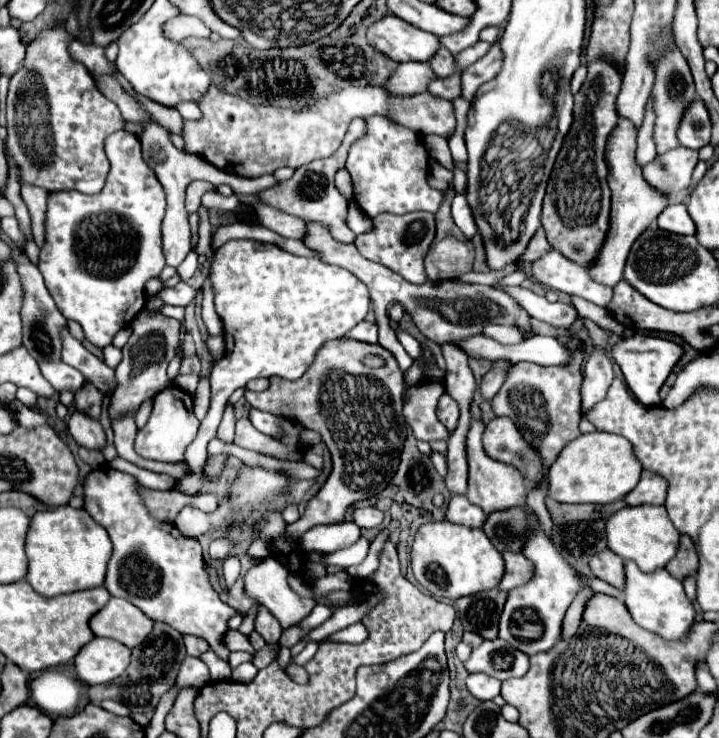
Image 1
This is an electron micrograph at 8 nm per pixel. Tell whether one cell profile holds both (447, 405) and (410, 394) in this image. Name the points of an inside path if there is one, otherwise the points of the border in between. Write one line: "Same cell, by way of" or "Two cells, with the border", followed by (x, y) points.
Two cells, with the border (446, 392), (439, 399), (436, 414), (439, 422), (443, 423), (451, 432)

